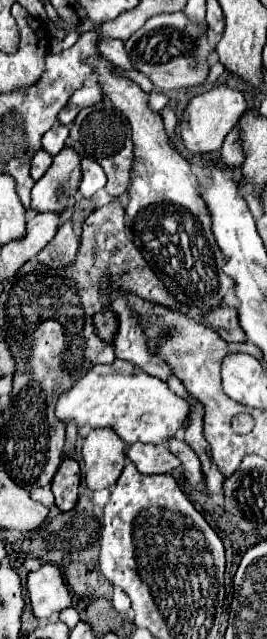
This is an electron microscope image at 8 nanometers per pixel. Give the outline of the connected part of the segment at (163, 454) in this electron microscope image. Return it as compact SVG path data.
M135 442L135 444L131 444L131 446L127 448L127 452L125 452L125 454L127 454L127 458L137 466L137 470L139 470L141 474L171 474L171 472L179 466L177 456L173 456L165 444L155 446L155 444Z

